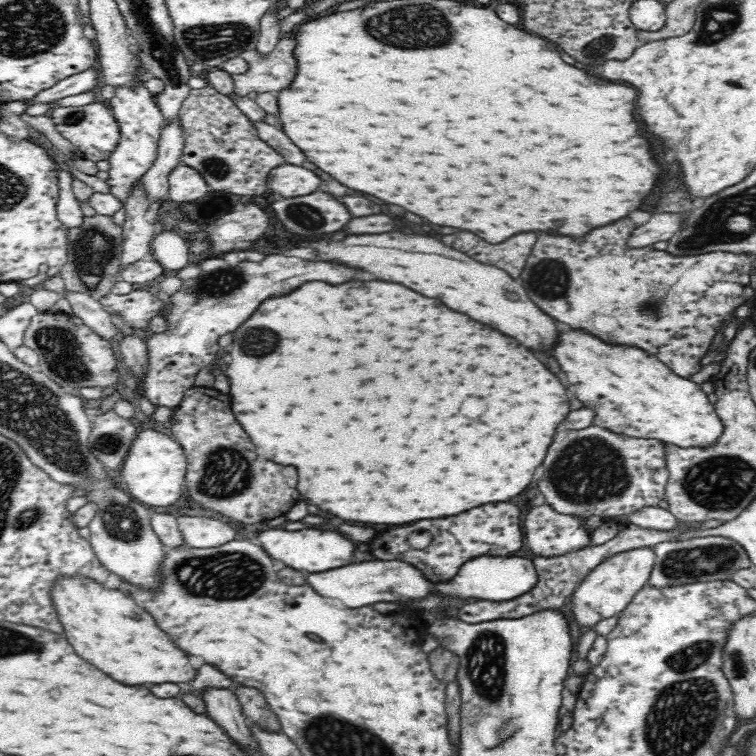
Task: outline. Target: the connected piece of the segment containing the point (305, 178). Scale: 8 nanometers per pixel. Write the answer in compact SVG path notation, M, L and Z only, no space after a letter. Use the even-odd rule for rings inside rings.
M286 163L270 171L267 186L275 195L280 194L282 198L306 196L318 190L320 178L302 166Z

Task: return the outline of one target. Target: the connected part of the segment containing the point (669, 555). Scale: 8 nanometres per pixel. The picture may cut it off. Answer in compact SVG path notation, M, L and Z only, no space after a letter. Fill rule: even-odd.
M702 536L682 541L660 542L653 546L653 549L656 556L648 584L654 588L694 584L704 582L710 577L732 580L737 570L750 568L751 565L746 549L738 542L723 536Z

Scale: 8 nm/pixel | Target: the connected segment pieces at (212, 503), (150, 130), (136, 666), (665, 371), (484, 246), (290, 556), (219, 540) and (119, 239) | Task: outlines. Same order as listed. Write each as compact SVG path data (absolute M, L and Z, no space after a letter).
M202 385L189 388L185 392L182 402L174 408L169 425L170 434L182 445L186 455L185 487L198 504L244 524L254 524L254 522L262 522L286 514L302 498L300 492L296 490L296 482L298 482L296 468L278 466L274 462L260 458L256 454L254 444L244 434L242 426L238 426L234 416L229 393L222 393L214 387L202 387Z
M144 82L133 87L117 86L114 94L115 96L107 103L110 104L112 115L118 121L120 140L110 155L110 169L107 171L109 178L105 182L108 184L112 196L125 204L132 186L138 182L138 178L148 172L156 160L160 130L165 125L165 118L155 103L155 94L148 90Z
M58 576L50 588L50 599L54 610L58 611L64 636L78 656L114 680L138 686L164 682L180 684L196 678L196 670L190 666L188 656L170 642L168 634L158 628L146 610L121 590L104 588L83 576Z
M574 330L560 332L552 356L558 360L570 386L584 386L584 392L572 394L580 398L582 406L595 412L592 425L616 434L661 440L682 448L709 447L724 430L714 405L700 385L674 374L658 358L640 348L612 346L588 332Z
M456 232L450 236L440 238L446 246L456 248L460 252L466 252L474 260L482 264L492 264L502 270L506 270L512 278L518 278L530 252L536 242L534 232L522 232L510 236L510 240L504 240L502 244L488 244L480 236L472 232Z
M264 530L257 536L261 547L270 554L270 558L274 560L282 560L286 566L294 568L294 570L308 570L308 572L324 572L324 570L332 570L332 568L340 568L346 566L350 562L354 562L352 552L354 552L354 544L350 540L346 540L344 536L330 532L330 530Z
M179 516L177 523L185 542L184 546L190 548L217 547L237 537L232 526L213 517Z
M96 213L94 216L85 216L82 226L68 229L69 259L59 272L66 289L88 294L97 301L108 295L113 285L120 280L116 274L122 257L123 241L123 228L117 226L110 215Z

